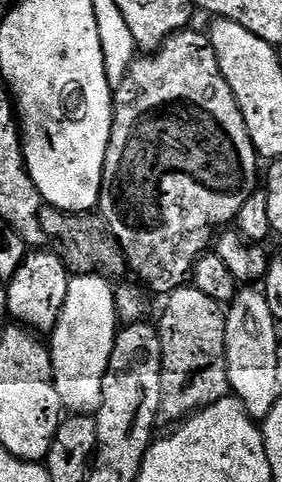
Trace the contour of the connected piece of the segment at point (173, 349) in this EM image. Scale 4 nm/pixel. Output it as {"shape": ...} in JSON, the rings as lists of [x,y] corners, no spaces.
{"shape":[[[182,287],[164,298],[165,310],[161,313],[161,412],[172,423],[188,418],[199,409],[230,396],[229,376],[225,366],[225,340],[227,339],[227,313],[222,302],[203,295],[195,287]]]}

